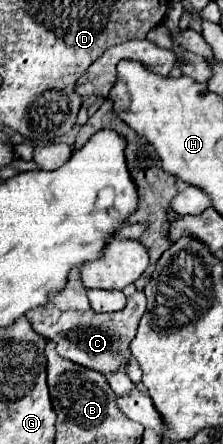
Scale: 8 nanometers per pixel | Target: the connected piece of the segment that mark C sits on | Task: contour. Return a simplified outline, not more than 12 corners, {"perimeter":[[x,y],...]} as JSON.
{"perimeter":[[79,268],[25,316],[59,356],[101,374],[125,370],[145,312],[93,312]]}

